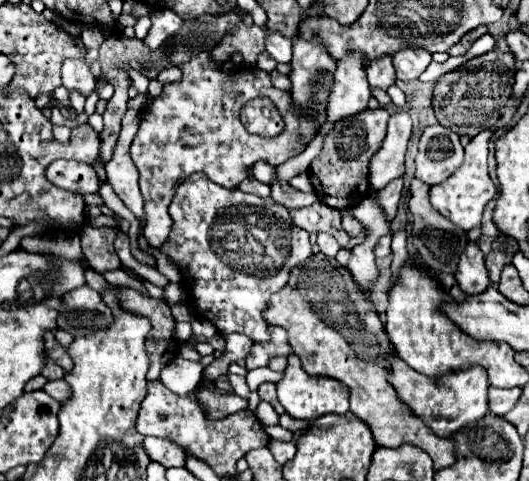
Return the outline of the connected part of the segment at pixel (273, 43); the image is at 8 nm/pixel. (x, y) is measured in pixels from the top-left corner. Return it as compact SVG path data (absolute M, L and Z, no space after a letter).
M279 34L267 36L265 50L267 50L277 62L289 62L289 60L291 60L291 40L287 40L287 38L279 36Z

